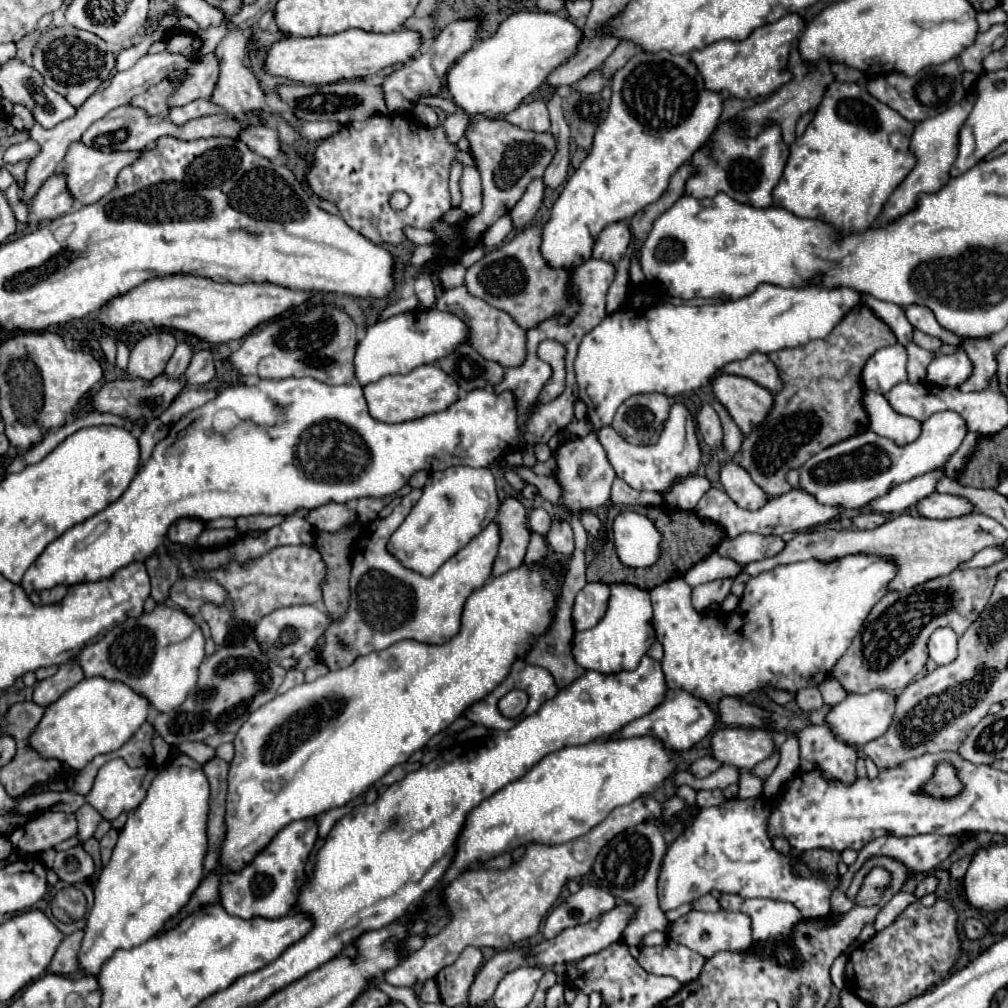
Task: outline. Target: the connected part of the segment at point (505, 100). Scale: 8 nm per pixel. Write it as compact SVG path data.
M519 11L509 15L497 29L493 37L487 37L473 45L447 73L447 89L453 97L455 105L469 115L469 125L475 125L483 119L497 121L503 115L515 111L529 95L533 95L539 85L547 79L547 75L557 67L563 65L577 49L581 41L581 31L569 21L555 13L543 13L543 11Z

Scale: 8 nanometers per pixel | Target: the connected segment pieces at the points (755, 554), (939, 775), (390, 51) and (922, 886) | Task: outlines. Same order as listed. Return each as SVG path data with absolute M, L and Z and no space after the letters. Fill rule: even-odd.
M741 533L735 539L725 539L717 547L717 553L721 557L733 559L739 565L747 565L751 561L773 557L783 547L785 547L785 541L775 535L765 537L765 535L757 535L757 533Z
M941 761L937 763L935 773L923 783L921 791L931 797L955 797L963 791L963 781L959 779L959 771L949 761Z
M347 29L337 35L329 37L293 37L284 33L285 39L277 41L267 57L265 65L271 75L287 77L297 83L309 83L309 85L327 85L341 79L353 79L353 77L367 77L373 75L385 67L407 63L415 57L415 53L421 49L421 33L411 29L401 29L393 33L369 33L363 29Z
M925 875L925 879L915 889L915 897L923 897L927 893L933 893L937 889L937 885L939 885L939 879L935 875Z

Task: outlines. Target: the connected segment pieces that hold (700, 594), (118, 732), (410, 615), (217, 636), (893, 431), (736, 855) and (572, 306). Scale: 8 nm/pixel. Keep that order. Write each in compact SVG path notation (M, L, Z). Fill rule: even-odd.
M725 577L725 579L715 579L715 581L709 581L705 585L699 585L693 589L693 609L697 613L701 613L705 607L711 607L713 603L721 605L729 595L731 595L731 585L733 585L733 579L731 577Z
M89 677L45 709L41 725L37 725L29 741L31 745L37 745L45 757L55 757L73 769L81 769L95 755L111 753L125 745L125 741L129 741L129 737L133 737L137 729L147 721L149 709L151 705L147 697L123 681Z
M411 489L411 493L401 499L389 517L377 519L375 525L369 527L367 535L361 537L357 547L359 553L353 555L349 577L349 607L341 619L331 621L331 625L325 629L325 645L319 649L319 657L329 671L343 669L353 663L357 655L381 651L401 639L413 639L431 645L447 643L447 635L451 639L459 631L461 611L467 597L475 589L483 587L491 577L491 565L499 545L499 529L495 521L491 521L469 545L465 545L457 555L441 565L441 569L431 577L423 577L421 573L405 569L393 555L387 553L385 545L391 533L401 525L419 497L421 489ZM337 639L343 639L349 649L337 649Z
M203 603L201 615L207 621L207 625L211 627L213 641L217 645L223 645L227 629L229 629L229 621L231 621L229 607L227 605L215 605L215 603Z
M865 391L865 409L871 419L871 431L891 439L895 445L913 443L921 435L921 423L911 417L901 417L889 409L889 403L881 393Z
M761 797L749 801L729 799L717 807L701 809L685 833L675 839L663 859L659 875L661 909L677 909L679 905L691 903L717 889L719 893L793 903L805 919L825 917L831 911L831 903L827 901L841 883L837 873L841 853L829 849L805 851L799 861L805 863L813 875L803 877L799 871L793 871L793 851L779 853L773 849L771 839L767 837L765 819L767 807Z
M539 223L517 231L513 239L503 243L503 247L493 249L471 265L465 275L465 287L471 295L509 313L523 329L535 329L547 319L569 323L581 307L579 299L571 291L571 271L551 267L543 259L541 229L543 225Z

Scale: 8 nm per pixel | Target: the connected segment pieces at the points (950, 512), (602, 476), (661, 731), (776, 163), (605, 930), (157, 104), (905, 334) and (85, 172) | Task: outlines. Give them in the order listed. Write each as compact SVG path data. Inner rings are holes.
M931 493L917 503L917 511L929 519L953 519L975 511L975 505L967 497Z
M595 431L577 439L567 439L559 445L559 449L555 451L555 477L561 489L559 503L569 511L587 511L609 501L611 485L615 481L615 469L611 467Z
M669 689L665 695L665 701L653 709L651 713L647 713L645 717L631 721L621 733L619 737L641 737L641 735L655 735L659 737L669 749L673 751L687 751L689 747L693 747L695 743L699 743L715 725L717 721L717 713L699 697L691 695L685 689Z
M735 119L721 123L709 141L691 157L693 175L685 183L685 195L705 199L717 193L727 193L735 201L753 207L771 207L773 189L781 179L783 167L789 159L789 147L783 143L777 123L767 123L757 137L745 137L739 133Z
M621 903L617 907L613 907L609 913L603 913L599 919L577 925L577 927L569 927L565 931L561 931L553 941L543 941L541 945L533 947L529 951L529 965L541 965L541 967L551 967L557 963L573 963L579 961L587 955L595 955L603 949L607 949L611 943L621 941L621 935L625 931L625 927L629 925L629 921L635 917L637 907L633 903Z
M175 69L171 71L163 81L159 81L157 85L151 85L145 93L137 95L131 99L129 105L133 107L139 107L143 111L147 111L149 115L155 115L155 117L163 117L167 119L169 117L169 97L177 91L179 83L187 77L187 69Z
M863 295L863 303L869 305L869 309L873 309L873 313L877 313L877 317L881 317L883 321L889 321L889 327L893 329L897 341L901 345L907 345L913 337L913 327L909 325L905 311L893 303L885 303L885 301L877 301L875 297Z
M79 141L79 143L73 143L69 147L69 151L65 155L65 161L59 167L59 171L67 173L67 187L73 193L75 201L79 201L83 205L89 205L89 203L99 201L101 197L105 197L111 189L115 189L119 171L133 165L137 159L143 157L143 153L145 153L145 149L141 149L141 151L103 153L103 151L97 151L97 149L89 149L87 145L81 145L81 141Z

